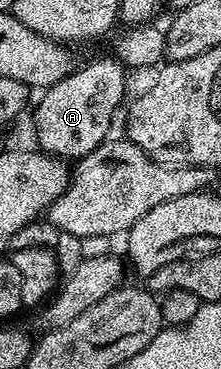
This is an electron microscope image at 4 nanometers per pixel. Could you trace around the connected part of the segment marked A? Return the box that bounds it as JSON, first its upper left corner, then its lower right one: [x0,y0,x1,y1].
[35,57,127,161]

